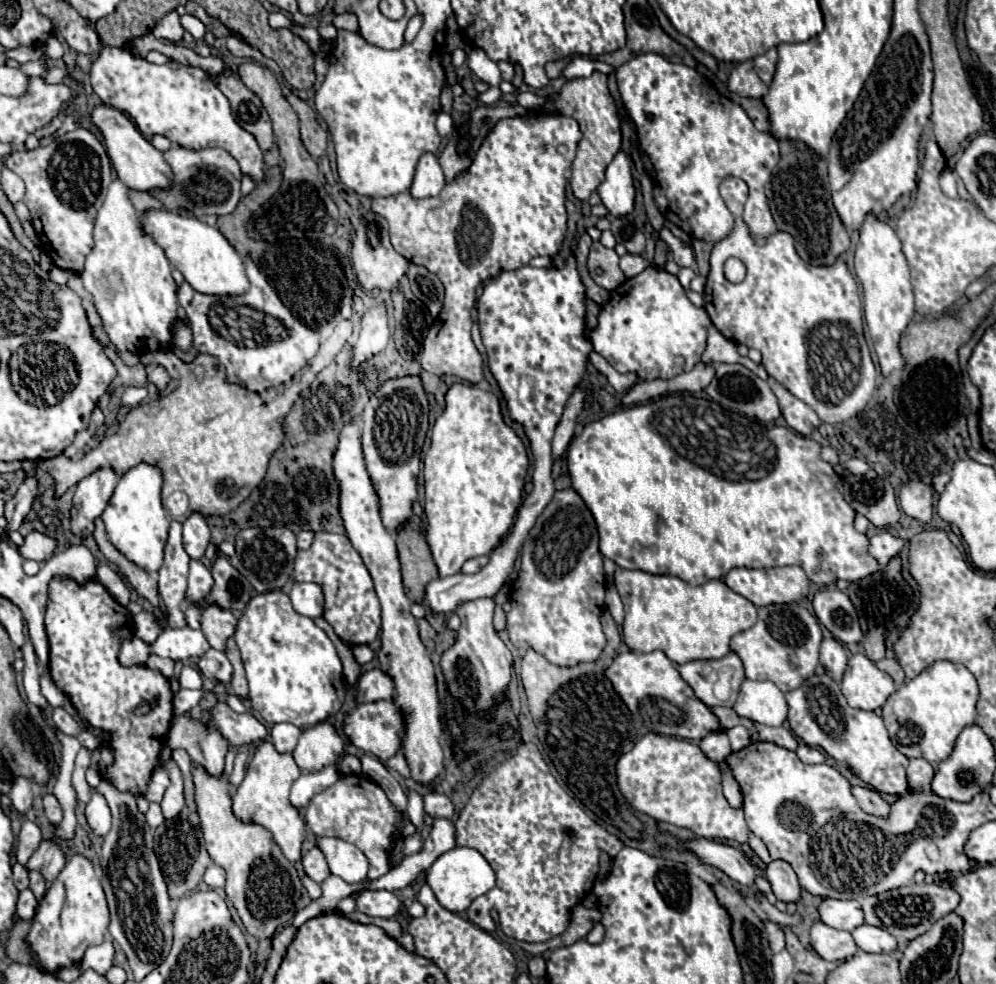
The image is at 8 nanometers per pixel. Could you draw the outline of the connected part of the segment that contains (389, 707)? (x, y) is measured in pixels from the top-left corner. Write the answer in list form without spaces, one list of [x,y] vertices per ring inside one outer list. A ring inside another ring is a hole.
[[[375,701],[375,703],[363,703],[353,713],[349,713],[343,721],[343,735],[361,751],[371,753],[379,757],[383,763],[393,757],[401,745],[403,739],[403,717],[393,705],[393,701]]]

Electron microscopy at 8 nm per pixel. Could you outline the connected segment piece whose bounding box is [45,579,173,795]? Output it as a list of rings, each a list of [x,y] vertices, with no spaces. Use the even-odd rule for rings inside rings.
[[[53,579],[49,585],[49,601],[47,601],[47,613],[45,613],[45,629],[49,637],[49,671],[55,679],[55,685],[69,695],[73,705],[77,707],[79,715],[89,721],[91,725],[103,729],[109,733],[109,747],[113,749],[115,761],[113,765],[103,773],[107,781],[111,781],[121,791],[131,791],[135,795],[141,795],[147,789],[147,783],[151,779],[151,773],[157,765],[159,751],[163,743],[167,741],[169,723],[173,717],[173,697],[169,689],[169,681],[145,667],[121,667],[117,661],[117,651],[123,639],[133,635],[133,621],[125,607],[121,607],[107,589],[97,581],[87,581],[85,585],[79,585],[71,579]],[[151,701],[151,711],[145,715],[135,715],[135,709]]]

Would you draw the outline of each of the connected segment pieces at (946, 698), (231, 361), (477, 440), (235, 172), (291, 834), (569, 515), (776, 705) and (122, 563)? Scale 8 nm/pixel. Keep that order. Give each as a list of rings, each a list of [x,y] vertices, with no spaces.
[[[951,661],[929,665],[915,679],[903,683],[883,705],[881,717],[889,731],[891,743],[905,757],[923,757],[929,763],[939,763],[953,751],[955,739],[963,727],[975,723],[975,701],[979,687],[971,671]]]
[[[245,259],[245,273],[251,285],[243,295],[235,297],[203,295],[197,293],[189,283],[181,283],[179,305],[187,313],[195,353],[217,357],[225,367],[227,383],[237,383],[249,389],[251,383],[263,381],[263,387],[277,387],[291,381],[293,375],[317,353],[321,331],[311,329],[293,317],[251,259]]]
[[[451,385],[445,395],[445,411],[437,417],[431,431],[431,447],[423,459],[425,505],[423,505],[425,521],[425,539],[433,553],[433,561],[437,565],[439,577],[455,575],[461,571],[467,559],[489,555],[495,545],[507,537],[517,509],[523,503],[523,488],[529,457],[525,453],[525,445],[515,435],[511,427],[503,423],[499,415],[499,401],[493,393],[479,391],[473,385]]]
[[[173,145],[163,153],[165,161],[171,165],[173,183],[163,189],[151,191],[155,199],[159,199],[165,209],[177,211],[183,209],[189,217],[203,219],[207,215],[229,215],[235,211],[241,199],[241,169],[239,163],[225,149],[185,149],[181,145]]]
[[[263,741],[257,747],[253,759],[249,761],[243,783],[239,785],[239,789],[233,795],[235,817],[239,817],[239,821],[255,821],[257,825],[263,825],[267,831],[271,831],[273,841],[283,849],[283,855],[291,863],[301,859],[301,843],[305,837],[303,817],[289,803],[289,789],[299,775],[301,775],[301,771],[295,765],[293,755],[281,755],[275,751],[275,747],[269,741]]]
[[[573,489],[555,491],[553,501],[543,509],[533,525],[523,549],[521,549],[521,567],[519,577],[513,583],[511,591],[511,613],[507,613],[507,633],[511,629],[511,643],[525,651],[535,649],[547,661],[559,667],[571,667],[587,661],[595,661],[607,645],[607,639],[601,631],[601,611],[605,599],[605,573],[603,573],[603,555],[599,553],[597,525],[585,507],[583,499]]]
[[[745,679],[733,711],[739,717],[747,717],[755,723],[777,727],[783,725],[787,719],[787,703],[783,691],[771,681],[751,681]]]
[[[95,519],[95,533],[93,533],[103,557],[113,563],[117,567],[117,571],[123,575],[123,579],[133,587],[133,591],[147,599],[153,607],[155,619],[163,621],[163,611],[159,609],[159,593],[157,593],[157,581],[151,573],[139,569],[137,565],[131,565],[131,561],[127,561],[127,557],[123,557],[109,541],[107,541],[107,533],[105,533],[105,525],[101,519]]]

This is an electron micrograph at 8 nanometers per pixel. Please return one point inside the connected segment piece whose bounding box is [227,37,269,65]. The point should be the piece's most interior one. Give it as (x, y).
(238, 47)

